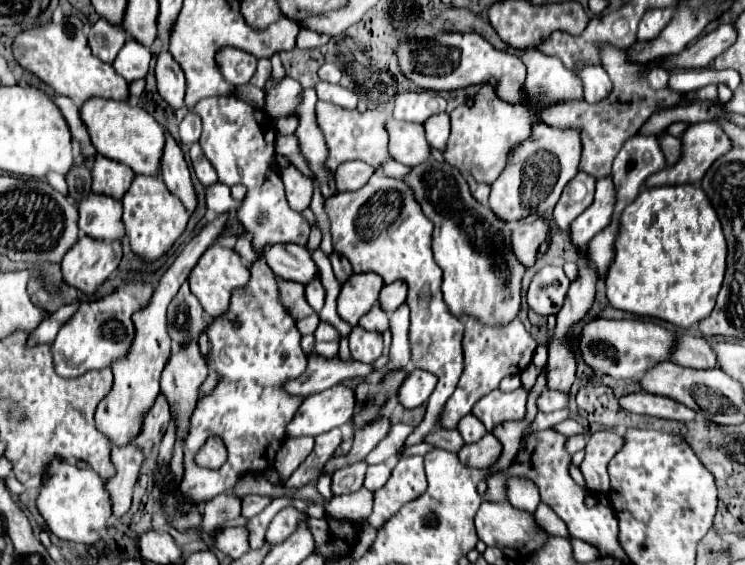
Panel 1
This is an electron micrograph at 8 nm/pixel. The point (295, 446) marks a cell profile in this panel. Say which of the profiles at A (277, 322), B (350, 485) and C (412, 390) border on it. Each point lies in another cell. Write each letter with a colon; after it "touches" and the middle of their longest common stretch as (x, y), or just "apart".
A: touches (278, 450)
B: apart
C: apart

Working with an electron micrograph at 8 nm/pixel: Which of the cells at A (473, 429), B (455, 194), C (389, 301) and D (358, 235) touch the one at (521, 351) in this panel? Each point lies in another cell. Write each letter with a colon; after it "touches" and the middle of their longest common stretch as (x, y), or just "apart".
A: touches (461, 418)
B: touches (488, 323)
C: apart
D: touches (460, 375)

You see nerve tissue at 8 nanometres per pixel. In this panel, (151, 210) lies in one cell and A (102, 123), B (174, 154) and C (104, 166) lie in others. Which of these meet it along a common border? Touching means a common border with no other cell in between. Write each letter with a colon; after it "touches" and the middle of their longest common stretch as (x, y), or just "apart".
A: touches (148, 175)
B: touches (174, 196)
C: touches (128, 188)

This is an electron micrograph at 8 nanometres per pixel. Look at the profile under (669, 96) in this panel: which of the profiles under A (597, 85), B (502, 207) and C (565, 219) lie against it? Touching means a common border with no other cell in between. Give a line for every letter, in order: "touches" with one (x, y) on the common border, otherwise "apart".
A: touches (608, 93)
B: touches (566, 129)
C: touches (587, 174)

